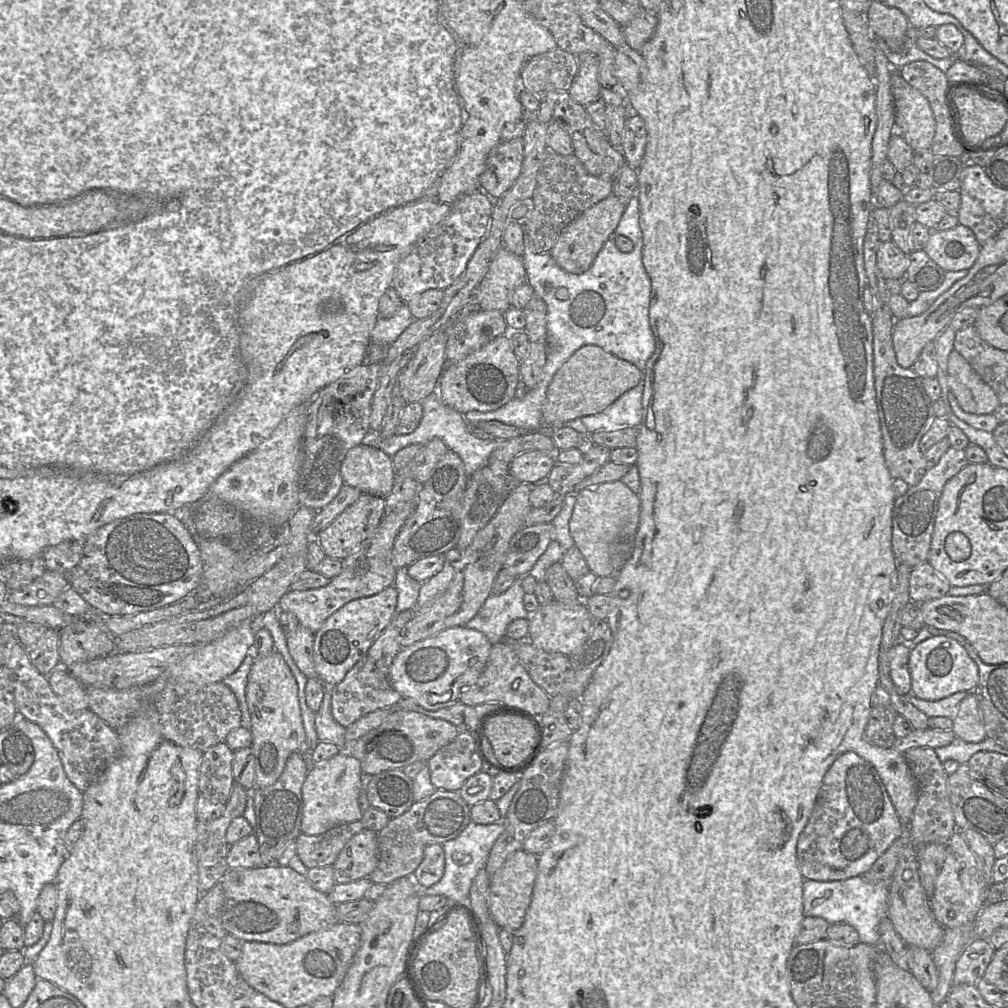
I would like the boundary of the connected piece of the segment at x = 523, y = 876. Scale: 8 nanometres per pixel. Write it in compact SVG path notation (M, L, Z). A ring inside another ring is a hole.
M519 849L513 852L504 865L491 877L489 908L491 916L500 928L518 930L524 923L530 906L538 875L538 856Z

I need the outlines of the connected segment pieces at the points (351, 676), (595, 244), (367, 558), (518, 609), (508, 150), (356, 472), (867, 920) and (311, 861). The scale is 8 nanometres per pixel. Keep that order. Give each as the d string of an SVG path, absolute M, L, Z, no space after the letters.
M366 655L347 672L339 684L332 687L332 715L341 726L347 728L368 713L395 706L402 698L392 686L388 675Z
M610 194L569 223L549 251L556 264L572 274L581 274L590 268L604 243L615 235L616 227L626 209L627 201Z
M416 501L398 503L391 512L384 514L375 532L365 540L353 554L342 560L342 570L340 574L331 579L327 586L304 591L289 590L278 603L278 610L292 612L298 618L301 626L316 633L323 626L324 622L345 604L352 600L378 594L383 589L393 585L397 573L397 569L392 564L393 544L400 529L410 517L414 508L416 508Z
M522 577L501 594L491 594L477 614L464 626L483 633L488 641L495 645L506 640L506 629L515 619L528 619L529 613L524 608L525 591L521 584Z
M522 138L497 144L489 153L485 170L479 177L480 189L497 198L504 195L521 172L523 155Z
M359 444L347 452L341 475L345 485L381 497L391 492L395 480L392 457L366 444Z
M861 876L835 881L803 881L804 917L821 917L830 925L849 924L857 930L860 943L880 946L879 925L888 917L888 906L889 881L870 882Z
M358 820L336 825L319 835L301 833L296 838L297 855L309 869L332 866L347 842L364 828Z

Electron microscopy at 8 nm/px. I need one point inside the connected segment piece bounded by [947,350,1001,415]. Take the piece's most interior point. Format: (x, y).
(974, 396)

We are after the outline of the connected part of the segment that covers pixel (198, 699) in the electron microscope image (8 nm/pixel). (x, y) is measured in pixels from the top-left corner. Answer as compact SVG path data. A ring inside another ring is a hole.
M187 681L169 682L156 698L161 732L165 739L203 753L224 742L226 736L241 727L241 711L235 694L223 682L198 685Z

